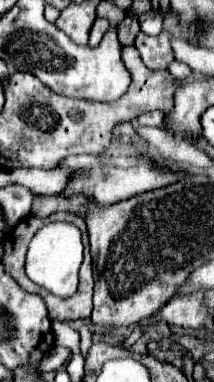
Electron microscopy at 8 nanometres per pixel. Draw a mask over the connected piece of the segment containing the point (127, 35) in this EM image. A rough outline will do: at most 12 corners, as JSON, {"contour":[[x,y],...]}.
{"contour":[[127,16],[118,25],[118,39],[123,45],[133,45],[140,25]]}

